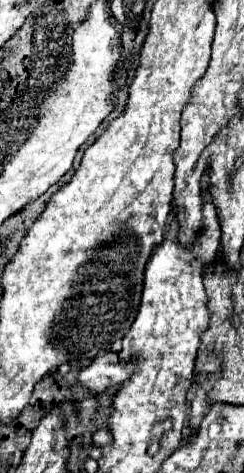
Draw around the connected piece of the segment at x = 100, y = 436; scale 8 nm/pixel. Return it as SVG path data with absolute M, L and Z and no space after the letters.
M97 428L95 432L93 432L93 442L99 446L99 448L105 448L107 444L111 446L113 442L111 442L113 438L111 438L111 432L107 430L107 428Z

